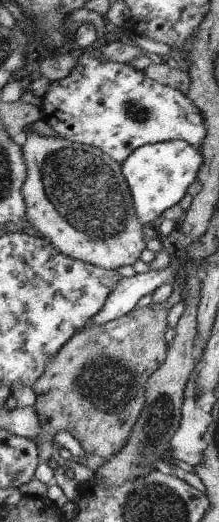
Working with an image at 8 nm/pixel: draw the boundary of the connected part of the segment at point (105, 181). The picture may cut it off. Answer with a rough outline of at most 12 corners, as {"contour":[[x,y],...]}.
{"contour":[[26,132],[30,231],[102,270],[141,260],[121,163]]}

